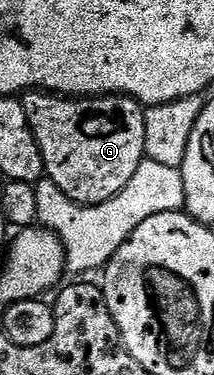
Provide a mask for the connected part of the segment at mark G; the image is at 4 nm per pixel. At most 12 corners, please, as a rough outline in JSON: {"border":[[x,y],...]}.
{"border":[[23,93],[47,179],[101,204],[134,178],[145,105]]}

